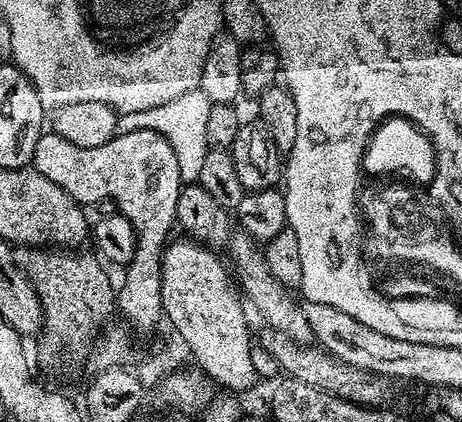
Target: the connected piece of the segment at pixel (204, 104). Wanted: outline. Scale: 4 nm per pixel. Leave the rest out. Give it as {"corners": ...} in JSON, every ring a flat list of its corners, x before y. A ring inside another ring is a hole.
{"corners":[[199,90,180,95,163,106,152,107,151,110,131,111,120,113,116,120,117,135,133,133,139,129,155,130,163,134,170,142,175,156,179,159,180,178,182,183,196,183,203,161,208,152,207,123,211,103]]}

